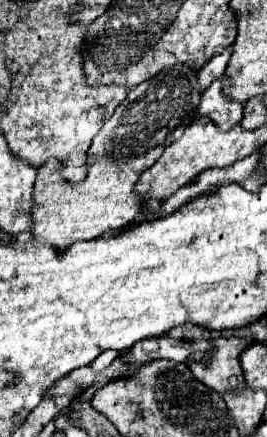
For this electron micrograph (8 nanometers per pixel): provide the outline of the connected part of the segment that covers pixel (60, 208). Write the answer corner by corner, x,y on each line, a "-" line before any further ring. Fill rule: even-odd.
175,68
169,76
163,70
155,78
129,90
125,102
93,138
87,154
87,178
83,182
65,182
61,176
63,166
56,158
50,158
39,168
31,206
33,240
55,246
55,250
65,250
71,242
93,240
105,232
131,226
141,214
137,194
133,192
135,182
163,154
167,136
173,142
183,134
189,120
195,120
199,100
197,72
191,68

